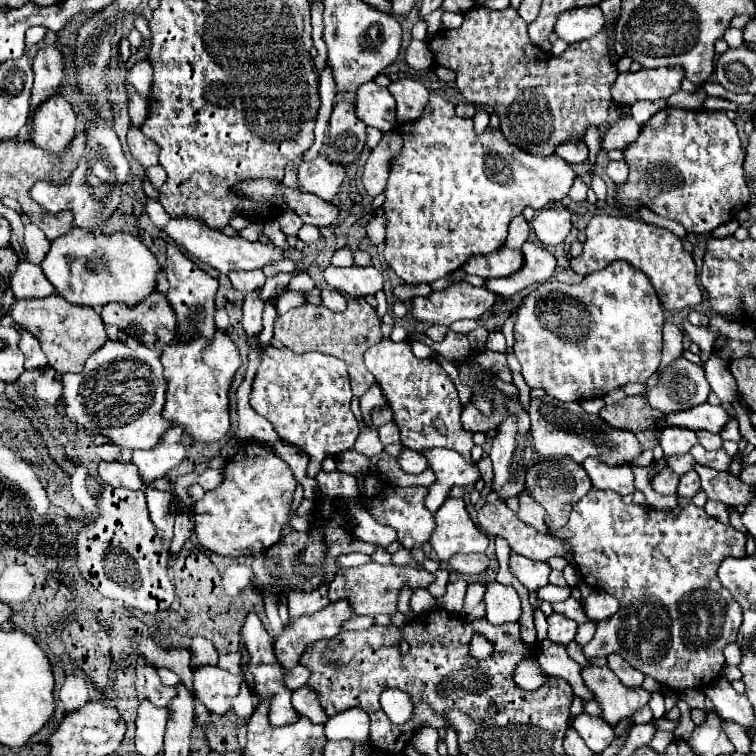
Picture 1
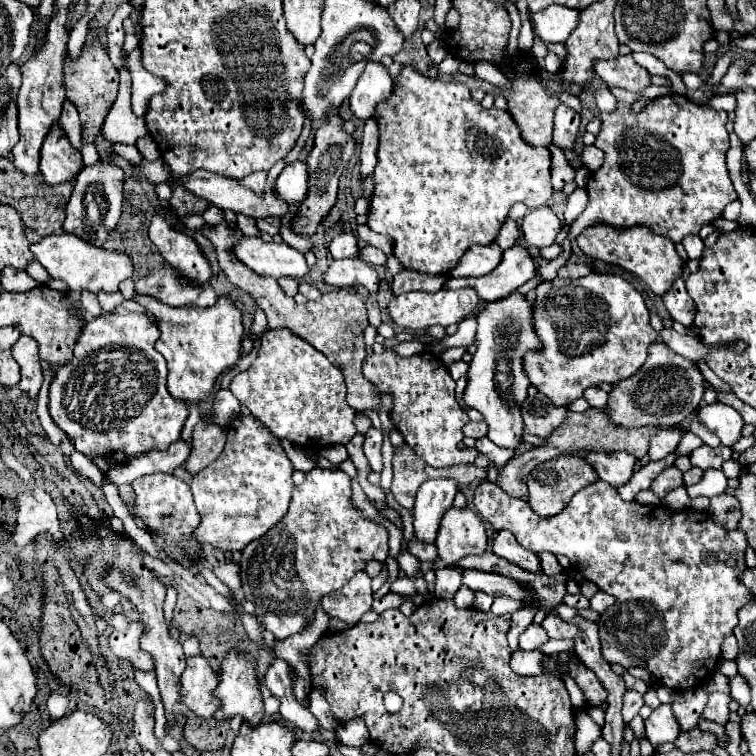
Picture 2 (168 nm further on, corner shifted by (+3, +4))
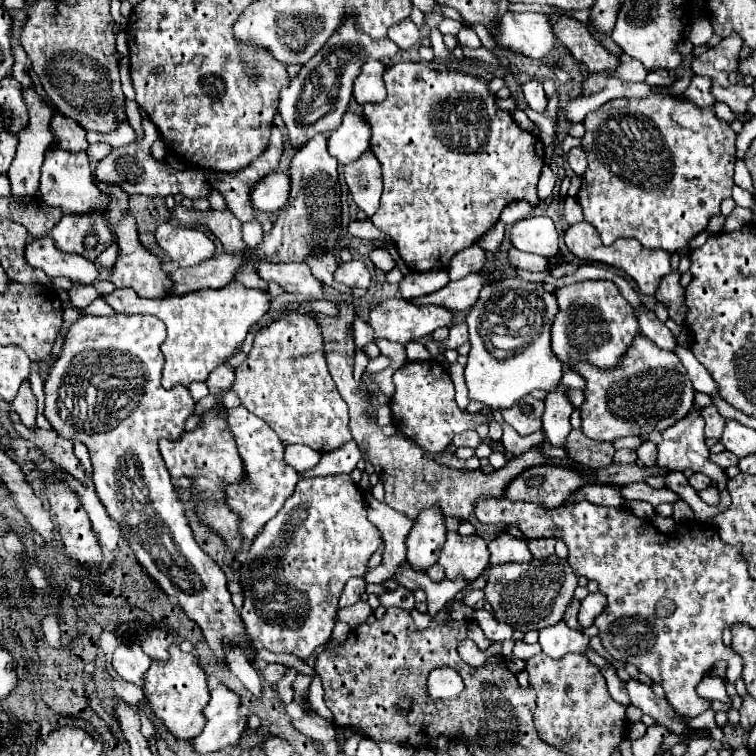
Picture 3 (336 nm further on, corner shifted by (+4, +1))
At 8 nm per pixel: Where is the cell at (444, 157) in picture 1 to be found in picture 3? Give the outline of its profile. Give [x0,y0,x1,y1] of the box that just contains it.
[364,61,544,271]

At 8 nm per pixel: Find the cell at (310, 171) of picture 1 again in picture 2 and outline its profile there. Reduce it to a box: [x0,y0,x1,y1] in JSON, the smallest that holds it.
[275,162,307,204]

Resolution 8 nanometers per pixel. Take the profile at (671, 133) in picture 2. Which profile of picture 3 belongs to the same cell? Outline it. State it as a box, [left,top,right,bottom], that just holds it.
[578,93,736,253]

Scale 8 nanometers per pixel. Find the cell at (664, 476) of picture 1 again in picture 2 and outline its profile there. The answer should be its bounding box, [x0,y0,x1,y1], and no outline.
[651,466,683,498]

